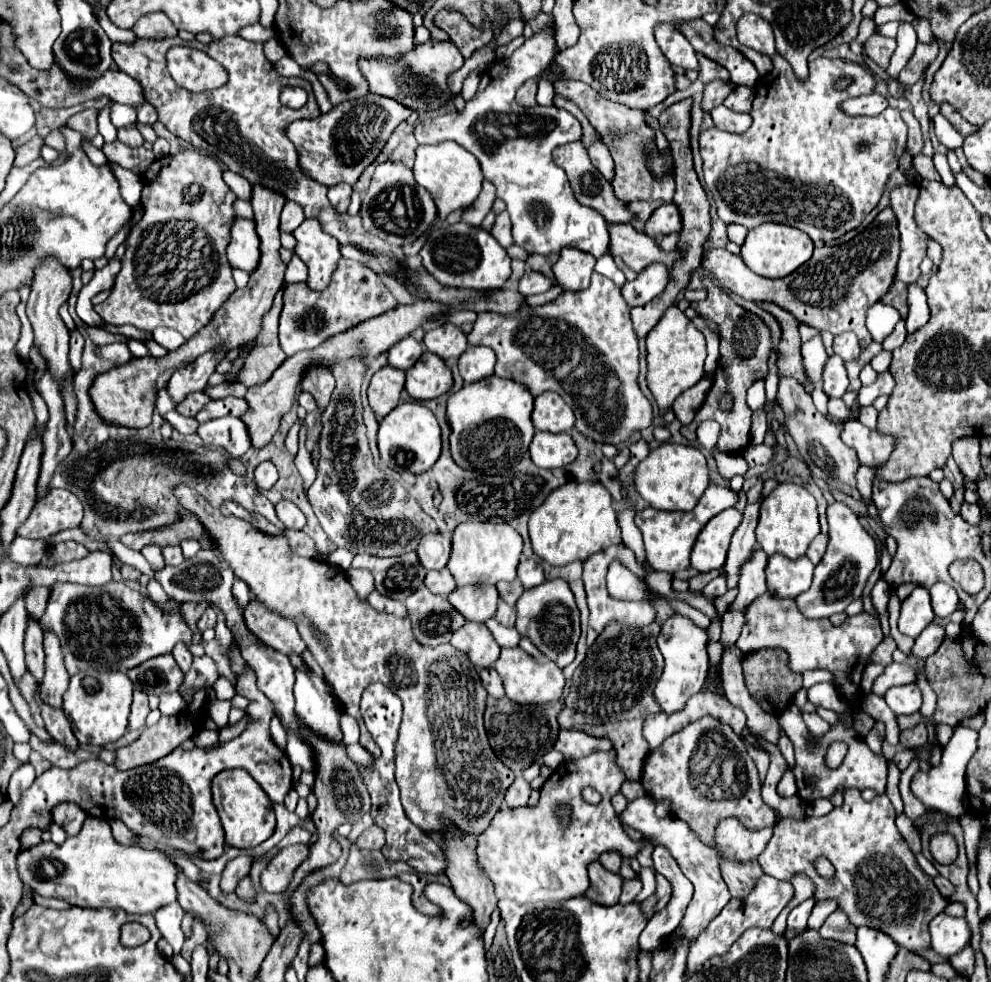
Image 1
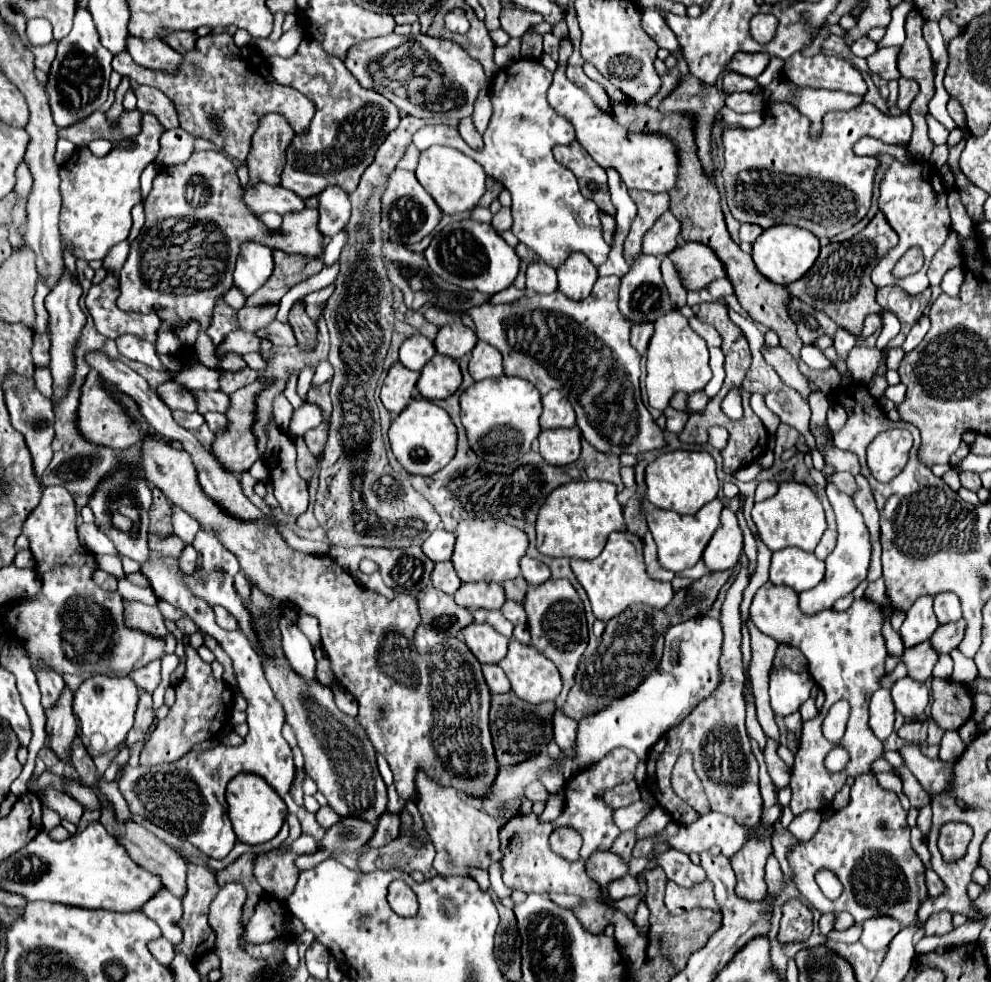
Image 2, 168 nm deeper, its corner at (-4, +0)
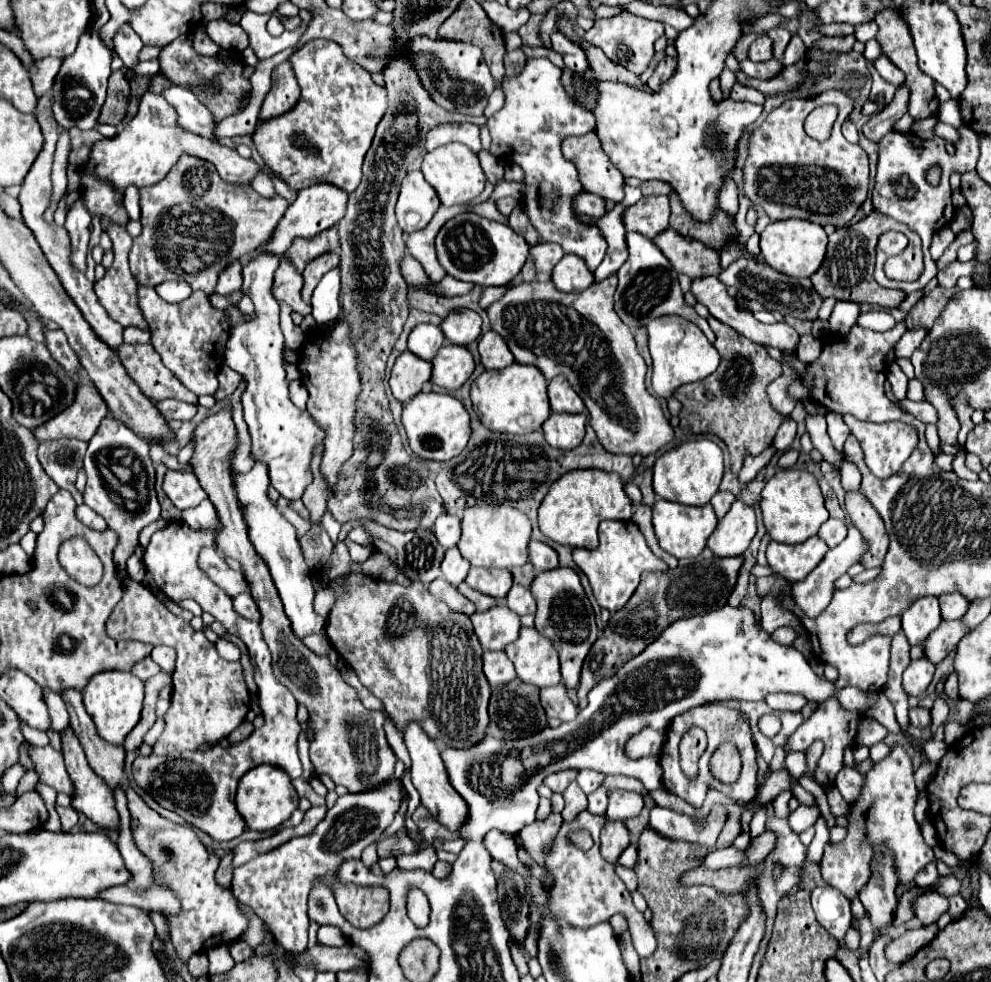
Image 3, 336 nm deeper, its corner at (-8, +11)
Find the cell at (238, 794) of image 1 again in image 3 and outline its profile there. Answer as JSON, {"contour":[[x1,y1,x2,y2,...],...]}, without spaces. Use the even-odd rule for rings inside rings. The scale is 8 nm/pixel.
{"contour":[[260,764,240,778,236,792,236,806,250,830,268,832,284,824,290,818,290,814,298,808,298,794,288,774,284,774,284,770,270,764]]}

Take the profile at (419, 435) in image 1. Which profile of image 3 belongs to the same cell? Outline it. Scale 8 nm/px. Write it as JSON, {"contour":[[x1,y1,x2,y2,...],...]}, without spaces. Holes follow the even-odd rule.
{"contour":[[420,392,402,410,402,426,408,434,410,448,416,456,444,462,462,452,470,438,470,416,460,400,442,392],[428,442,428,448,426,448]]}

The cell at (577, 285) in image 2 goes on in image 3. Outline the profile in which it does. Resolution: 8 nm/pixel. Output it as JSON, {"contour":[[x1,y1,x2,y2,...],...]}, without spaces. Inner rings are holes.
{"contour":[[566,254,556,264,552,272,552,282,564,292,580,292,594,284,594,274,588,272,588,266,584,264,584,260,580,260,580,256]]}

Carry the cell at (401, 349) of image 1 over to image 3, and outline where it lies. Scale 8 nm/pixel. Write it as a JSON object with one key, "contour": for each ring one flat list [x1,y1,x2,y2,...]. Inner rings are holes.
{"contour":[[418,324,408,336,408,350,422,360,432,360,442,344,444,334,434,324]]}

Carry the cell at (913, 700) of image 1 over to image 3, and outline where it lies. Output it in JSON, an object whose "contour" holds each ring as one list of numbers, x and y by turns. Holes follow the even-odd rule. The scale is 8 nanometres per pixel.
{"contour":[[926,658,912,660,908,664,908,668,904,670,902,686,908,696,922,696,926,692,926,688,930,686,932,676,934,676,934,666]]}

